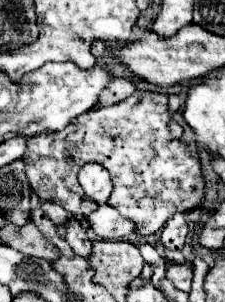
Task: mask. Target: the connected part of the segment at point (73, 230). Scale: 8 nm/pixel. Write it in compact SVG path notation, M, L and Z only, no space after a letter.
M70 220L66 224L66 242L72 246L72 250L82 256L82 258L90 258L90 250L92 250L92 242L86 236L86 230L80 226L78 220Z

